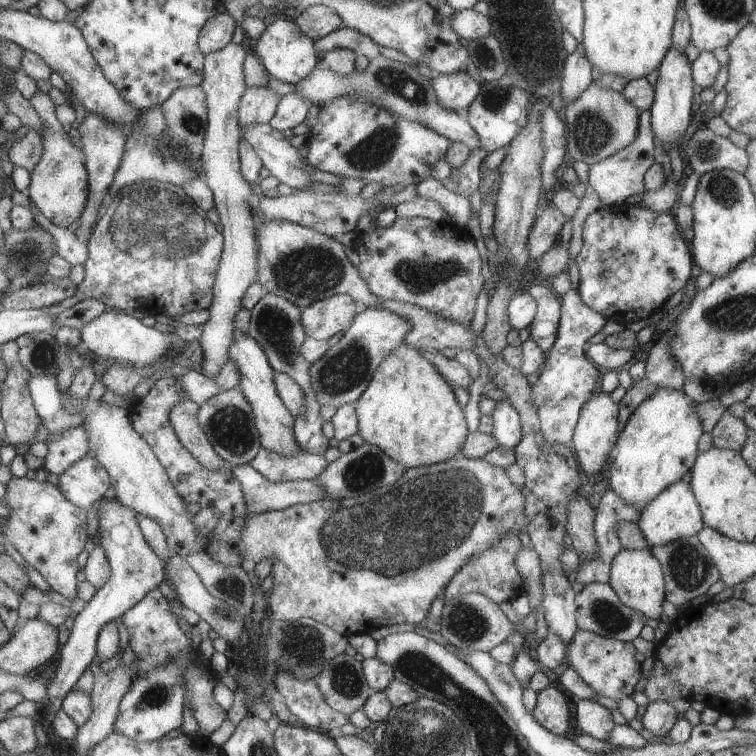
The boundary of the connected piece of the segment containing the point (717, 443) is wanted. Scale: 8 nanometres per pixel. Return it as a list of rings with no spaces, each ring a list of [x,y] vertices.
[[[726,407],[724,414],[711,431],[713,447],[736,451],[736,440],[738,440],[738,446],[742,451],[748,432],[750,428],[746,426],[744,420],[734,416],[732,410]]]

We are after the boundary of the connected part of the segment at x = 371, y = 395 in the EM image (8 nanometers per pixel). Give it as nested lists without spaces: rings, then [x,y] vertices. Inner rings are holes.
[[[400,344],[380,362],[368,388],[354,403],[359,434],[364,443],[378,446],[407,470],[425,470],[428,464],[447,462],[459,455],[469,434],[454,391],[424,354]]]

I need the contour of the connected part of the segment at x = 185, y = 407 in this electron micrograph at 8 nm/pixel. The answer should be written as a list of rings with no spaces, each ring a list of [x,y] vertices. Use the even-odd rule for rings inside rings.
[[[187,398],[180,400],[170,408],[168,418],[176,436],[182,445],[208,470],[231,470],[232,466],[226,463],[212,448],[208,436],[201,430],[196,414],[200,405]]]

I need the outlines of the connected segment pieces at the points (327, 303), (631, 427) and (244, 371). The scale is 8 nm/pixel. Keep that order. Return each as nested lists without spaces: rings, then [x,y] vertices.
[[[340,294],[306,306],[300,320],[306,336],[328,341],[334,334],[348,330],[359,312],[356,301],[348,294]]]
[[[660,388],[634,410],[619,434],[610,462],[610,490],[628,505],[644,509],[660,492],[680,482],[692,469],[699,456],[698,443],[703,434],[696,404],[684,391]]]
[[[234,330],[232,342],[228,348],[228,360],[234,362],[238,368],[239,387],[248,404],[252,406],[253,419],[260,434],[261,447],[283,456],[295,456],[301,450],[301,446],[294,438],[295,417],[290,414],[290,410],[284,406],[284,402],[278,395],[274,381],[275,371],[262,346],[250,334]]]

